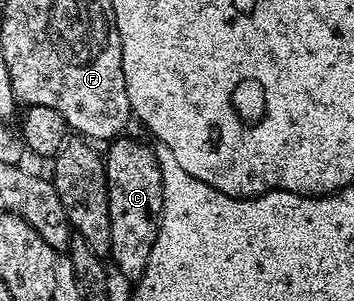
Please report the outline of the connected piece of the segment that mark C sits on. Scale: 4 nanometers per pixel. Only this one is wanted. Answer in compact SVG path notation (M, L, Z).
M126 136L111 140L110 150L104 153L108 211L112 219L110 257L112 265L114 261L124 276L137 279L144 275L152 255L152 243L156 243L158 218L162 216L162 180L155 150Z

